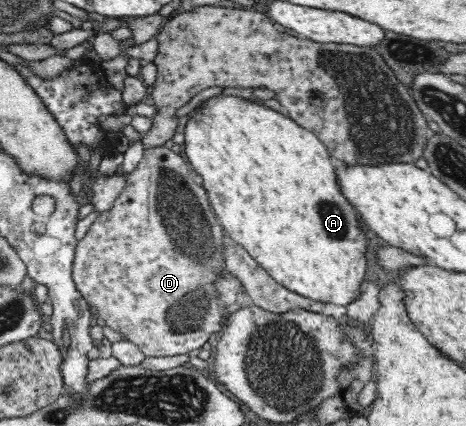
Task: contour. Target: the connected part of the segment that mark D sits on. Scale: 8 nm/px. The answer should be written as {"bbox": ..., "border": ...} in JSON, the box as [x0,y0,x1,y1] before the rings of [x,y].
{"bbox":[71,145,225,357],"border":[[[164,145],[145,147],[138,165],[132,172],[126,174],[126,178],[125,189],[121,195],[118,195],[112,208],[100,213],[91,223],[84,237],[77,241],[73,263],[71,263],[71,278],[77,286],[77,290],[81,292],[81,296],[99,312],[97,317],[103,319],[107,326],[115,332],[125,335],[125,338],[135,344],[146,357],[183,355],[195,349],[201,349],[212,335],[220,332],[221,320],[224,317],[223,306],[219,305],[219,300],[215,297],[215,271],[219,267],[223,269],[225,266],[223,259],[223,241],[225,239],[223,239],[223,233],[219,231],[218,217],[214,214],[208,200],[205,186],[201,187],[201,179],[197,179],[197,173],[189,171],[189,163],[186,163],[185,159]]]}

